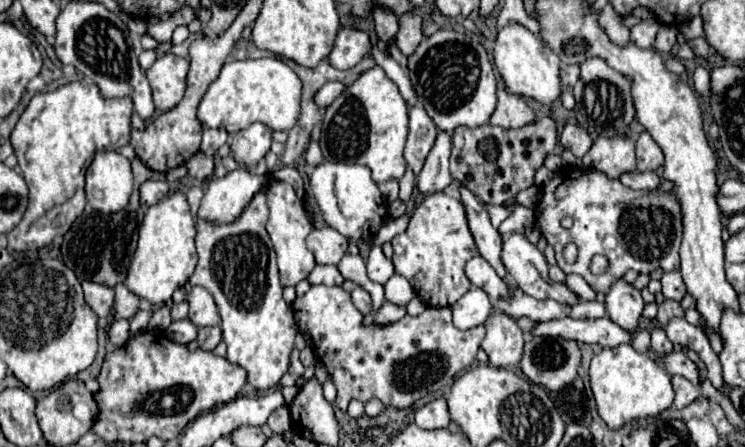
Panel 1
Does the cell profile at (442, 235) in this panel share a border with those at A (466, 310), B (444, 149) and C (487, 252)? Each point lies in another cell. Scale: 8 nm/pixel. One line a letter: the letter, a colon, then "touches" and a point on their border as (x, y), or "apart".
A: touches (460, 297)
B: touches (434, 191)
C: touches (467, 222)

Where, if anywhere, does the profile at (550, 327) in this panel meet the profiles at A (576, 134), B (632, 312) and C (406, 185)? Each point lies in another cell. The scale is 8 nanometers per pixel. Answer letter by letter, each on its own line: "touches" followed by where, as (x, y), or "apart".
A: apart
B: touches (618, 324)
C: apart

